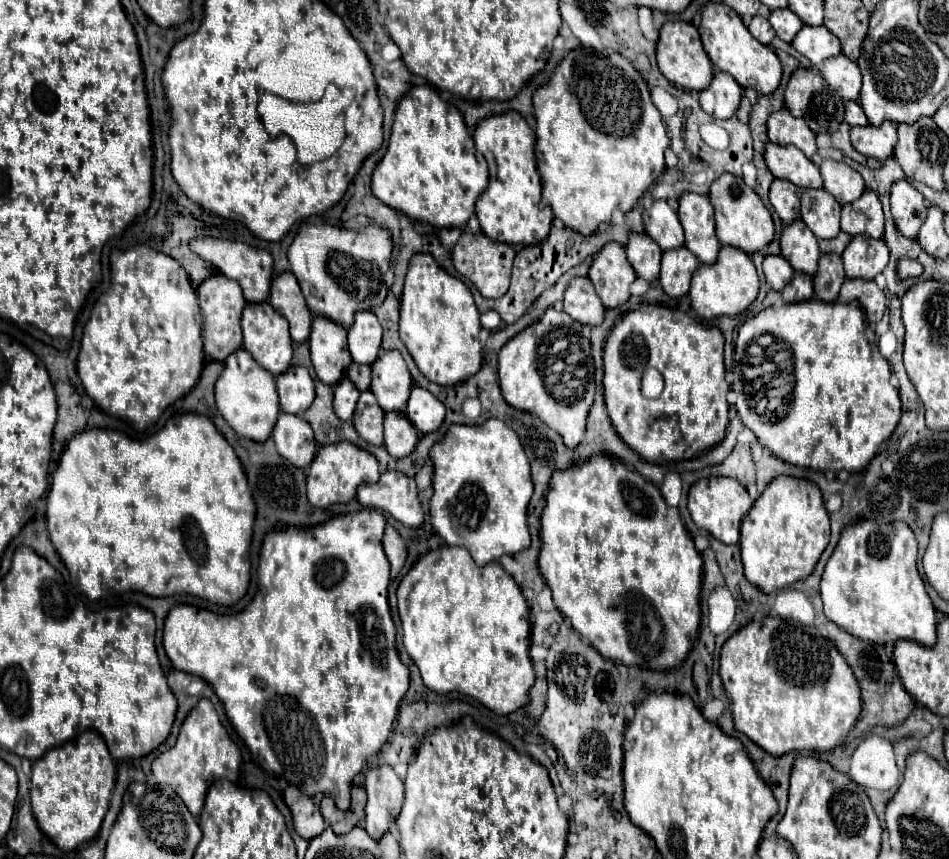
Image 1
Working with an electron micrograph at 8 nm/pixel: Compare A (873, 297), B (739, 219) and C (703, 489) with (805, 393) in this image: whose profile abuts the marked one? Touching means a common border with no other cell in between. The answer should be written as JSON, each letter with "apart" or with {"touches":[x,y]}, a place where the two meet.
{"A":{"touches":[860,307]},"B":"apart","C":"apart"}

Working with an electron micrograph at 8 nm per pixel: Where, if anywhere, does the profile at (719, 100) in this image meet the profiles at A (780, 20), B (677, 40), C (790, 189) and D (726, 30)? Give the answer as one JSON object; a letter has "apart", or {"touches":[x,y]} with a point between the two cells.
{"A":"apart","B":{"touches":[709,83]},"C":"apart","D":{"touches":[732,77]}}

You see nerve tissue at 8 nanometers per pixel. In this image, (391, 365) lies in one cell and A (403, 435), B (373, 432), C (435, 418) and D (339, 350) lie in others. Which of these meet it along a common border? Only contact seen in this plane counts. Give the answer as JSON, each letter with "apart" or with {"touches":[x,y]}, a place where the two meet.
{"A":{"touches":[396,411]},"B":{"touches":[377,401]},"C":{"touches":[408,398]},"D":"apart"}

